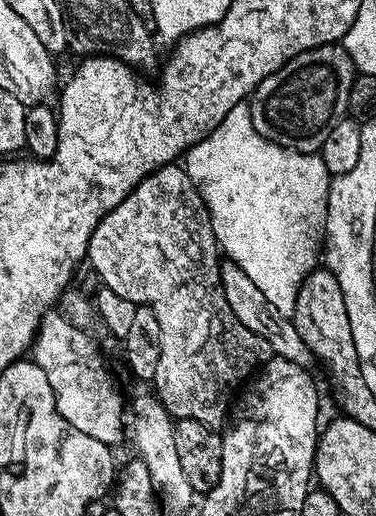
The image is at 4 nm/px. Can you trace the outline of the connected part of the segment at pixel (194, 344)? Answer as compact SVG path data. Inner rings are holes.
M166 164L144 177L128 198L99 222L86 254L88 264L94 267L105 288L134 305L150 307L159 322L160 358L152 381L158 401L174 420L195 420L209 428L221 429L227 423L232 397L271 351L268 342L239 322L224 298L220 249L210 225L210 211L188 178L185 167Z

